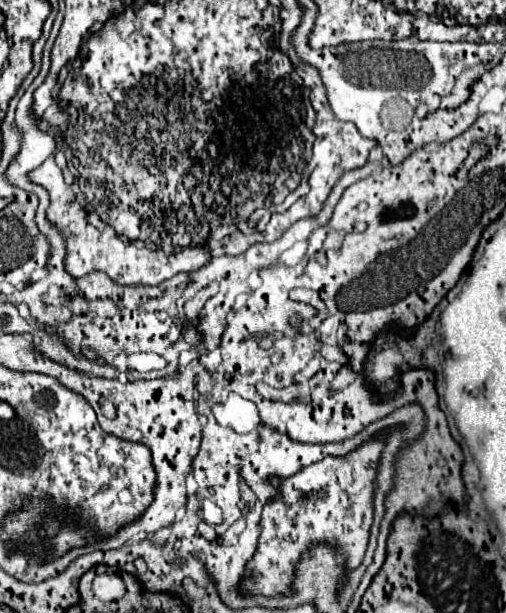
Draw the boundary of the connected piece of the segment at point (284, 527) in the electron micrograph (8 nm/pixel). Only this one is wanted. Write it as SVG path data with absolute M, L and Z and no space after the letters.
M383 437L365 443L365 447L345 455L345 459L325 457L321 463L313 463L297 475L277 483L281 495L277 501L263 507L261 517L261 543L247 567L245 583L241 591L257 591L259 595L291 593L291 579L295 563L311 543L329 541L343 549L347 555L347 567L361 565L369 543L369 523L373 519L373 483L379 455L383 451Z

